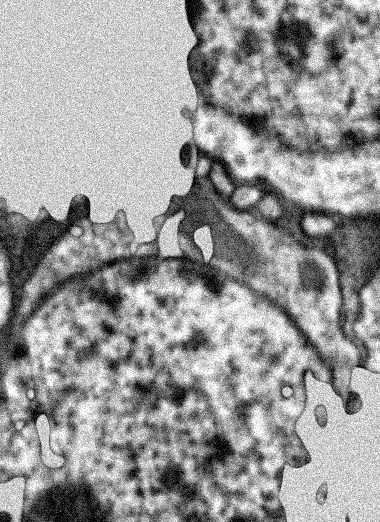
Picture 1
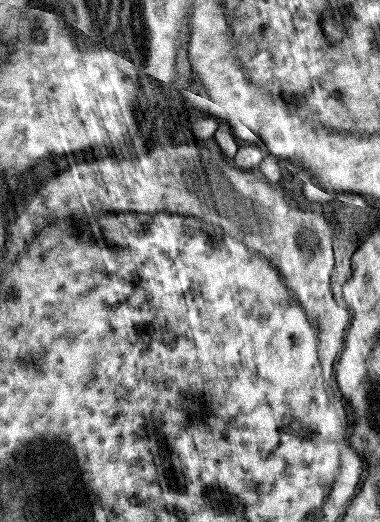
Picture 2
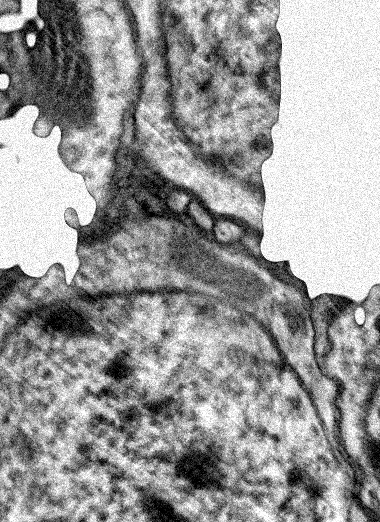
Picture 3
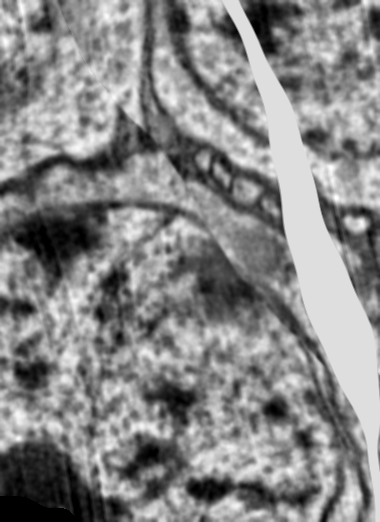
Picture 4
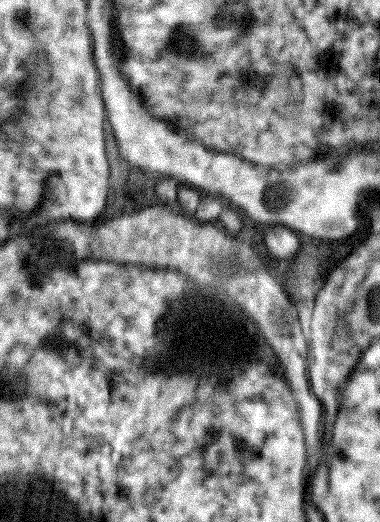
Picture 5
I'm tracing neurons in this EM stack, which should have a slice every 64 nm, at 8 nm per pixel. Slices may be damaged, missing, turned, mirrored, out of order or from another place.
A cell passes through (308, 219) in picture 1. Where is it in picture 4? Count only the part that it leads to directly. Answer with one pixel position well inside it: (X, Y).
(357, 223)

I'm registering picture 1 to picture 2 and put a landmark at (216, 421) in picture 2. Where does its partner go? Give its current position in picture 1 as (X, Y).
(234, 457)

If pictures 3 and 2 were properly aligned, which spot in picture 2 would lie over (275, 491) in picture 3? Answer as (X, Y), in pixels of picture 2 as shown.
(262, 439)

